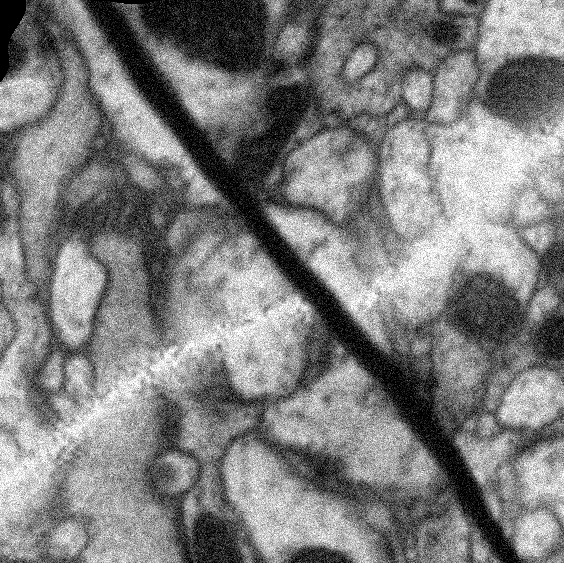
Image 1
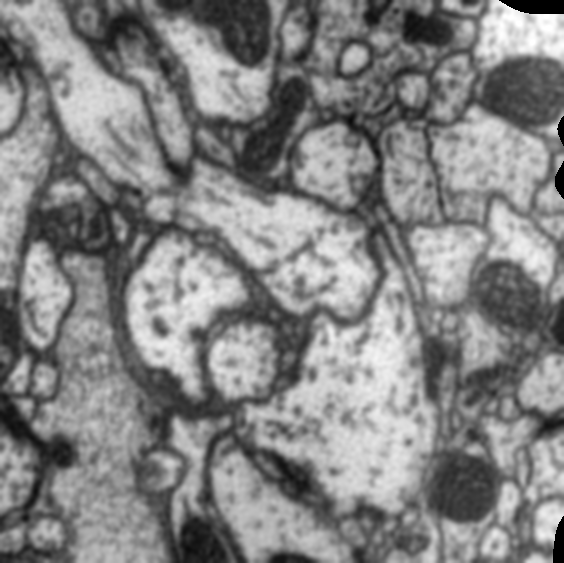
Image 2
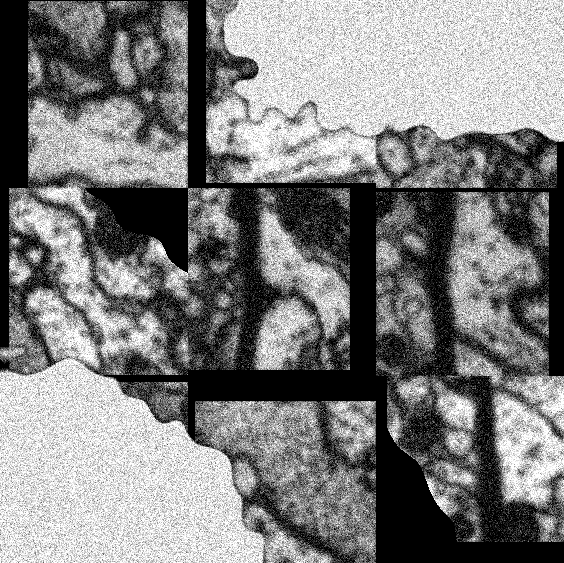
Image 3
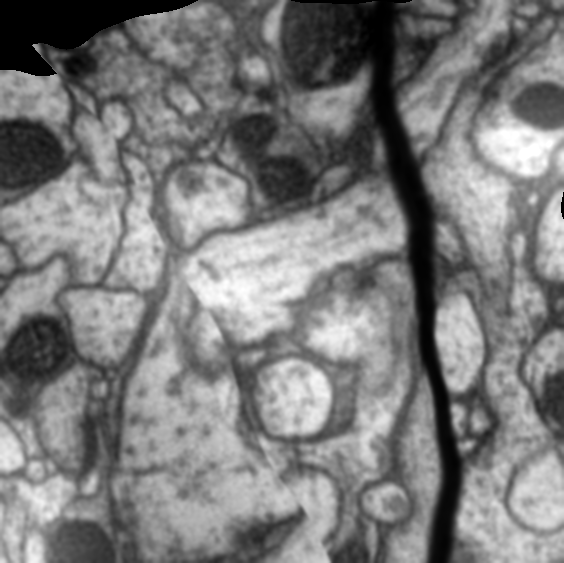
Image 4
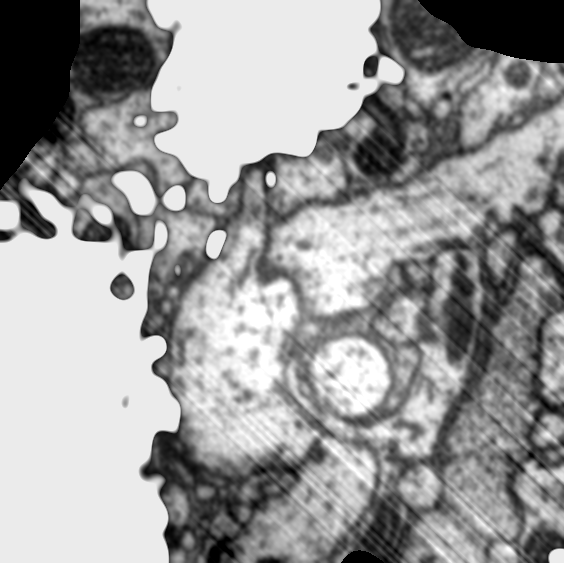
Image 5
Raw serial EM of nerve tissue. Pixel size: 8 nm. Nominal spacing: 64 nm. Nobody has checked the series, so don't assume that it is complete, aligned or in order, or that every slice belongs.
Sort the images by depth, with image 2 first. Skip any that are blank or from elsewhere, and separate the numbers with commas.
2, 1, 4, 3, 5

